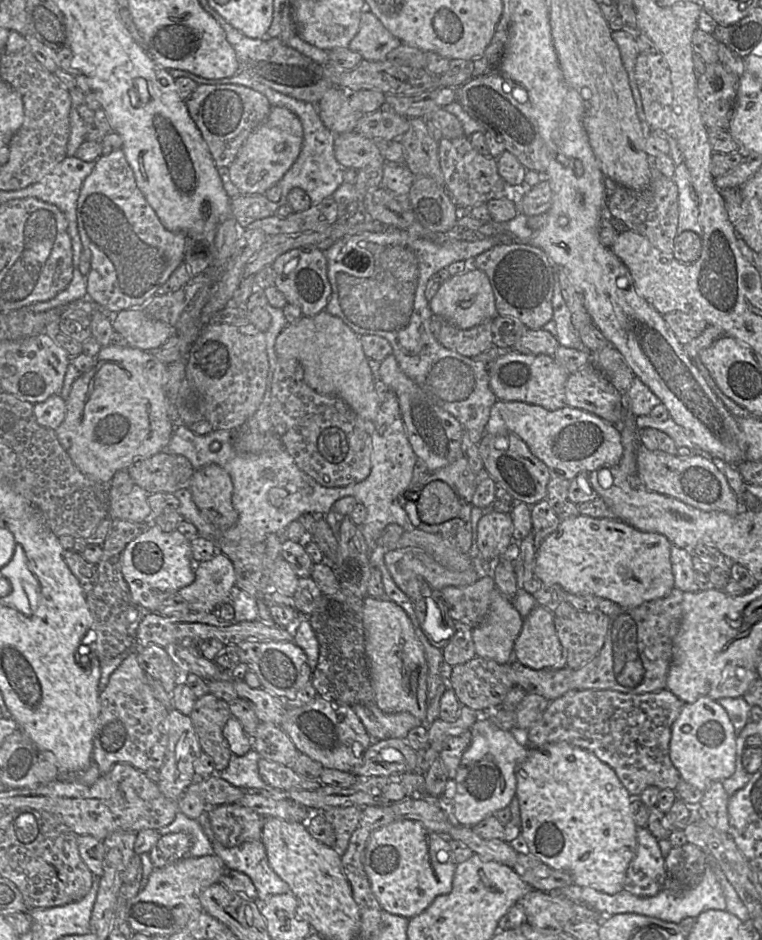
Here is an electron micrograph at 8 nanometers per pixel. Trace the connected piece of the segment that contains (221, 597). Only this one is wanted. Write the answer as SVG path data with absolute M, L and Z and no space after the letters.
M216 552L207 561L195 566L195 580L179 590L191 612L215 612L222 604L230 602L230 591L235 586L235 570L232 561Z

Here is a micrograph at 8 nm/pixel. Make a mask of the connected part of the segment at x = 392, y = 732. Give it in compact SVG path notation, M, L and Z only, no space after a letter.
M355 704L352 710L360 719L372 743L390 738L405 740L409 731L422 722L409 712L385 713L373 704Z

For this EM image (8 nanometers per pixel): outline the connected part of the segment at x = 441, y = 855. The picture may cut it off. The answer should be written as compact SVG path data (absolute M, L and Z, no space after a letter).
M395 819L375 830L364 853L364 869L380 906L408 919L421 914L437 896L451 892L456 866L445 836L408 819Z

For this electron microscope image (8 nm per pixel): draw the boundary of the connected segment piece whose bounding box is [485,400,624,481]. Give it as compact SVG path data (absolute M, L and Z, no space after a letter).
M497 400L491 408L485 432L492 435L515 434L527 444L535 457L545 463L551 477L569 481L581 473L616 466L624 450L616 425L568 405L549 411L542 406L521 401Z

